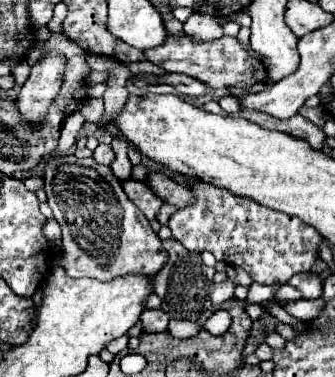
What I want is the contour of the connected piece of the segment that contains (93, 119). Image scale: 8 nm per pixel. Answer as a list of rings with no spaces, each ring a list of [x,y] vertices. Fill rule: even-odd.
[[[89,98],[85,100],[79,112],[85,116],[87,122],[97,124],[101,121],[101,116],[104,113],[103,98]]]

